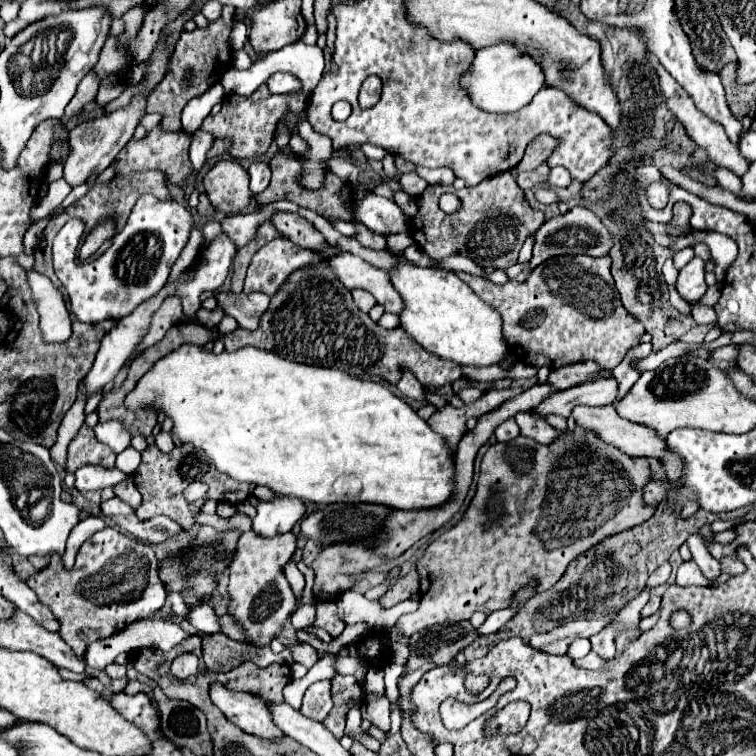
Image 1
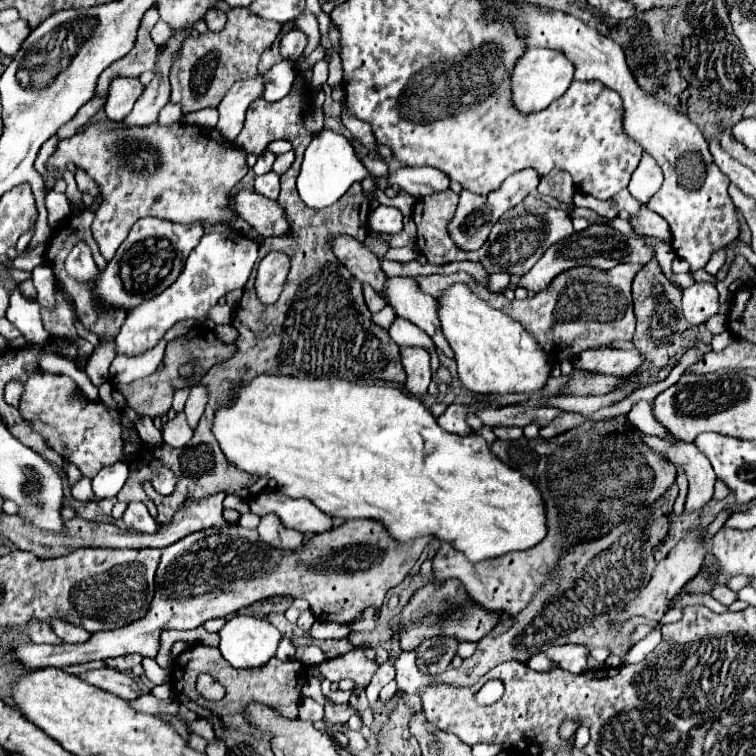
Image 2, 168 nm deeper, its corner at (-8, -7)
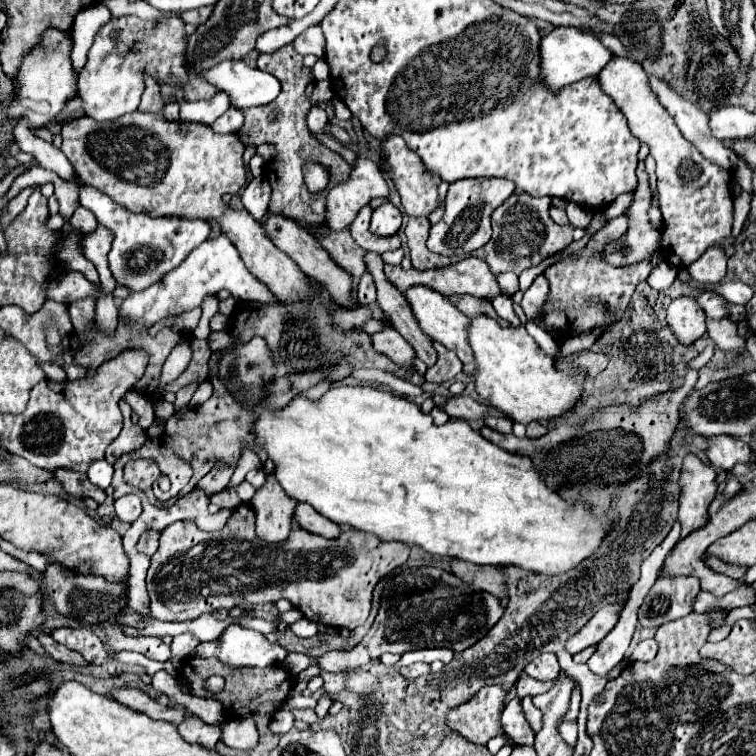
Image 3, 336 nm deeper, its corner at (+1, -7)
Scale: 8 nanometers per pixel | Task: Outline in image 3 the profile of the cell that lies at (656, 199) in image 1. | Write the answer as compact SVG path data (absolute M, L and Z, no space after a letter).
M613 55L597 75L601 89L615 101L629 121L631 133L649 147L657 161L657 195L663 213L661 249L665 259L675 267L689 267L707 247L719 243L727 255L733 253L733 199L729 191L731 175L713 167L679 131L673 117L653 93L643 67L627 57Z

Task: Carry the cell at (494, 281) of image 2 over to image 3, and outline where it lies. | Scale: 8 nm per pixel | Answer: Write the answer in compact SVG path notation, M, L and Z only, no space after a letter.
M499 273L497 275L497 283L499 283L499 287L503 289L505 295L513 295L519 289L515 273Z

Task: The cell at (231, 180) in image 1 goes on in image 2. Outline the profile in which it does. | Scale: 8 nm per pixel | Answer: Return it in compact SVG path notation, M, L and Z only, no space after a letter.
M246 189L238 191L238 195L232 199L232 207L262 237L284 237L292 233L284 207L254 191L252 193Z

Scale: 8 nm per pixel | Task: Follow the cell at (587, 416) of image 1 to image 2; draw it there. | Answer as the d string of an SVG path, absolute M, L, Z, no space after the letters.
M638 431L638 435L642 437L642 441L650 449L662 453L676 467L682 467L686 471L686 477L690 483L690 491L688 491L688 499L686 499L686 511L702 509L712 499L714 483L716 483L714 469L710 467L710 461L702 455L702 451L698 451L698 447L694 447L694 443L680 441L676 445L670 445L668 441L644 435L640 431Z

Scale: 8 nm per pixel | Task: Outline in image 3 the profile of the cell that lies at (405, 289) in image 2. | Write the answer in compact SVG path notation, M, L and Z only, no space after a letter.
M413 285L403 295L405 295L405 299L407 299L407 303L413 311L413 317L417 319L421 331L431 341L439 341L447 349L455 351L455 355L463 361L463 373L471 375L473 373L473 353L469 351L469 343L467 343L467 335L465 335L465 327L469 325L467 315L457 311L457 307L453 307L453 303L445 295L429 289L429 287L423 287L423 285Z

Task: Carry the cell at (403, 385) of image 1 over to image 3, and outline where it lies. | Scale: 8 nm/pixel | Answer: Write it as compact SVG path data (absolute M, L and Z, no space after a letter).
M387 327L381 333L375 333L371 339L373 339L373 347L379 353L387 355L393 363L397 363L399 367L413 367L415 351L397 331L393 331L393 327Z

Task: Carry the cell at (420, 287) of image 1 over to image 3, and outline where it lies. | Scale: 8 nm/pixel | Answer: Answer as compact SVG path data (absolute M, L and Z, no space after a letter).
M475 315L471 317L467 327L467 339L475 361L475 373L471 377L475 383L475 391L493 407L507 413L513 421L519 421L523 425L529 425L531 421L547 421L571 409L583 391L583 371L571 371L569 375L559 373L555 369L555 361L549 355L545 355L545 351L535 343L535 339L525 331L525 327L501 327L491 317Z

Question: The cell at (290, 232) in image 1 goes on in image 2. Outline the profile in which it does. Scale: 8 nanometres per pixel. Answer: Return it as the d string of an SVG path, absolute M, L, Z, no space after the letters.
M338 235L332 241L334 253L338 259L342 259L344 267L362 283L370 283L376 293L382 295L382 287L386 285L386 273L380 267L380 259L376 257L376 253L372 253L366 245L362 245L360 241L346 237L346 235Z

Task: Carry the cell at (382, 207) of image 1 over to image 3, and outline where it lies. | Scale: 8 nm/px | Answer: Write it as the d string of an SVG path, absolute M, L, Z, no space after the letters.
M385 203L373 211L371 217L371 233L375 235L395 235L401 227L401 213L395 205Z

